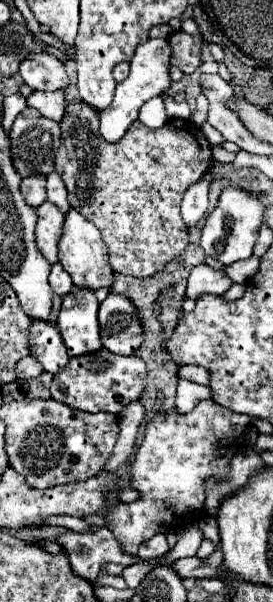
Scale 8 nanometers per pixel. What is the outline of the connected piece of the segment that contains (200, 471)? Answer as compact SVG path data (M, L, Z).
M213 401L199 403L191 413L179 415L169 411L167 415L157 415L147 423L145 439L135 455L131 467L131 487L141 493L141 499L129 505L111 507L109 529L131 555L137 553L137 545L149 539L153 533L175 531L179 523L185 523L185 513L189 509L201 511L205 501L203 481L207 477L223 477L229 459L243 451L245 429L251 419L241 413L233 413Z

